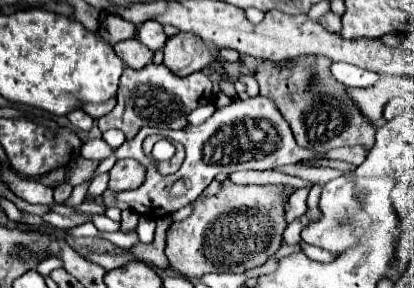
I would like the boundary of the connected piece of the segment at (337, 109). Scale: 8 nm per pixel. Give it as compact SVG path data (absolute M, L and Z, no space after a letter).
M297 58L295 62L303 62L303 66L295 66L295 70L275 70L271 62L261 62L255 78L259 84L259 94L271 98L283 118L289 122L295 142L301 148L315 152L315 158L309 158L301 164L313 166L315 160L323 158L325 152L343 148L343 146L363 146L371 150L375 140L375 126L367 126L363 118L359 118L359 110L343 98L343 86L331 78L327 66L331 60L327 58Z

